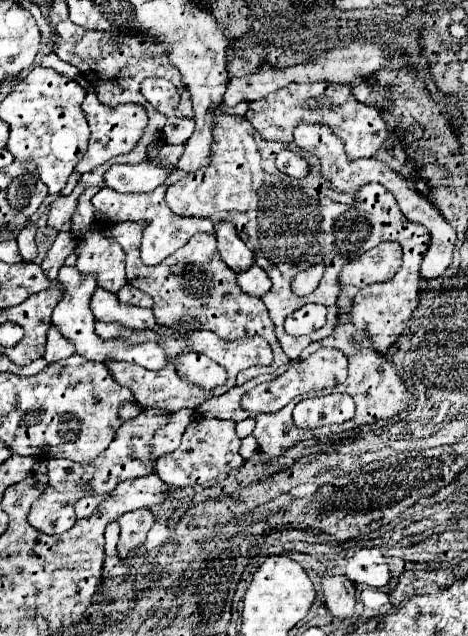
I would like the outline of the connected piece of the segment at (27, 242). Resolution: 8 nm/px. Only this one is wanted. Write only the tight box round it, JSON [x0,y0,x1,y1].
[16,223,38,263]

